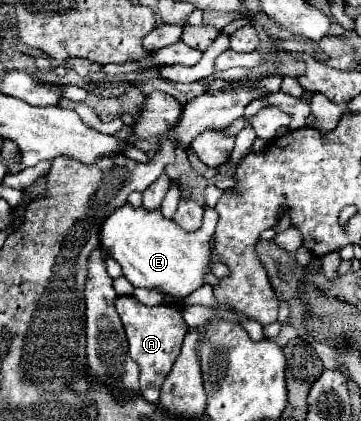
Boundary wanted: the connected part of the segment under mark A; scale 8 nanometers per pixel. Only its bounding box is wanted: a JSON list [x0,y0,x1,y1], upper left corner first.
[115,295,189,403]

